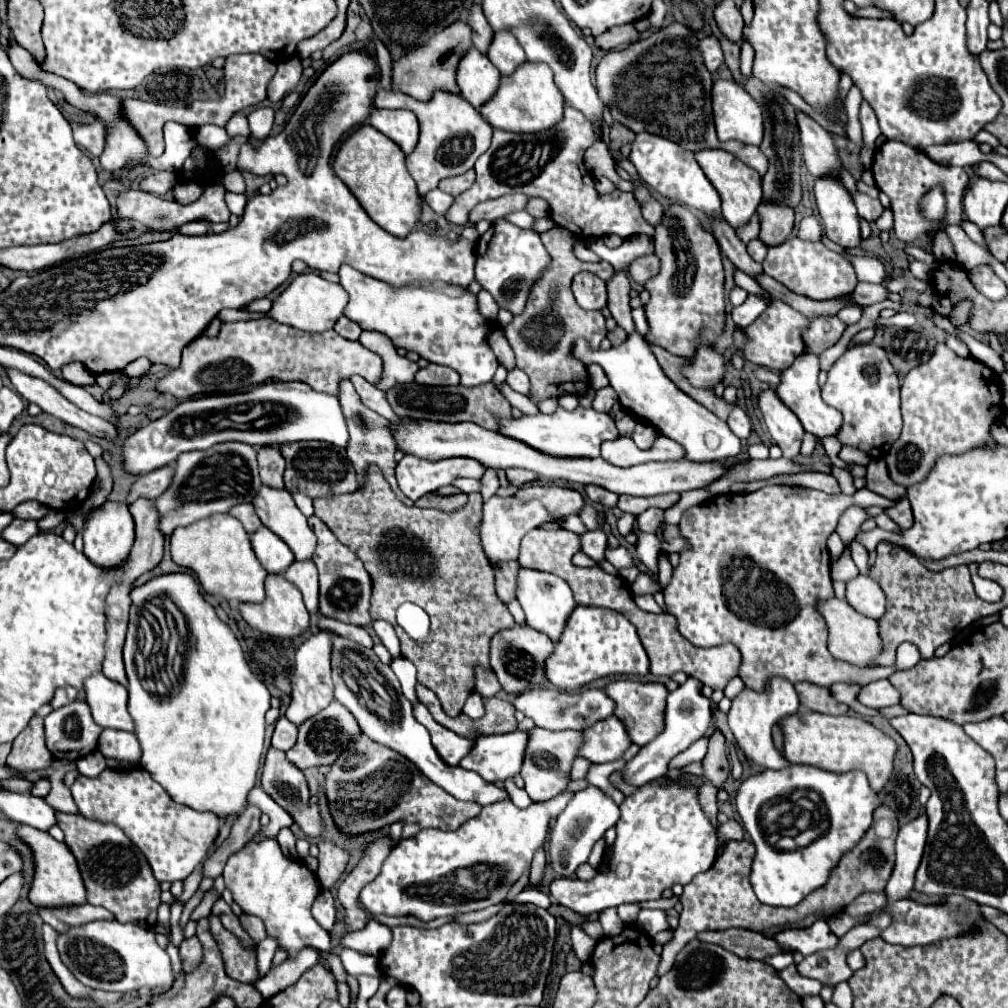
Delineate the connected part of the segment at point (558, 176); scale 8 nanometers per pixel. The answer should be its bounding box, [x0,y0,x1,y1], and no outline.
[445,103,653,239]

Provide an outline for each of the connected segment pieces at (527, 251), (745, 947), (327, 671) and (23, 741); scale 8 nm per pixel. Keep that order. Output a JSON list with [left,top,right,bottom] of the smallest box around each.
[[475,219,549,315],[697,929,781,959],[285,631,335,725],[7,715,53,771]]

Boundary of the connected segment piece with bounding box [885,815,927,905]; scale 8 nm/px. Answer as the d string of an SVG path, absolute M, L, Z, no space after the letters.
M925 815L913 819L911 823L905 823L897 833L897 863L893 869L893 875L885 887L887 893L887 905L903 899L911 889L915 881L915 871L921 863L923 847L925 847L925 835L927 835L927 819Z

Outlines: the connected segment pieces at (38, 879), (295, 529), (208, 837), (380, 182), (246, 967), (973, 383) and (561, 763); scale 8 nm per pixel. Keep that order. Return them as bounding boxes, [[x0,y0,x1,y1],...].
[[15,825,85,907],[253,485,317,559],[71,767,221,881],[333,123,423,237],[207,915,257,983],[885,345,1005,487],[521,727,581,801]]

